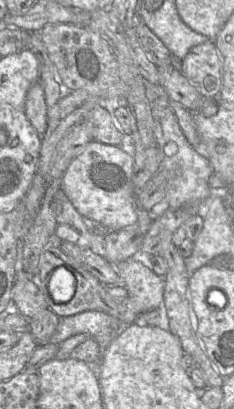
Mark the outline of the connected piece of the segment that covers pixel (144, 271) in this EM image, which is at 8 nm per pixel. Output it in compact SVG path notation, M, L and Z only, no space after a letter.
M137 258L122 261L115 267L120 282L128 291L127 298L118 301L125 306L125 312L116 319L120 324L133 324L140 314L163 306L164 278L155 274Z

